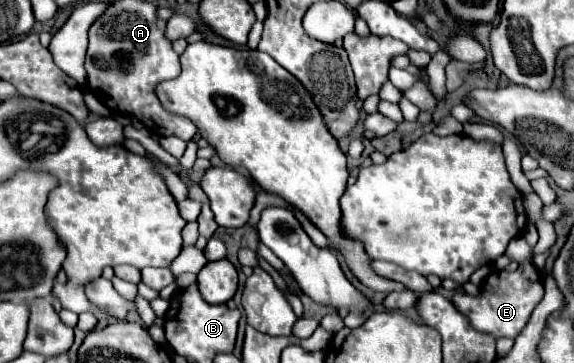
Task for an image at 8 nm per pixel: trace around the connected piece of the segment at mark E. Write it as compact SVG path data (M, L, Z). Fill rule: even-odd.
M532 261L520 263L520 267L514 273L508 271L494 271L482 285L482 291L478 297L472 297L468 293L456 293L452 303L470 319L472 327L482 333L492 333L494 337L516 337L524 325L528 323L534 307L540 303L544 295L542 281L538 277L538 271L534 269Z

